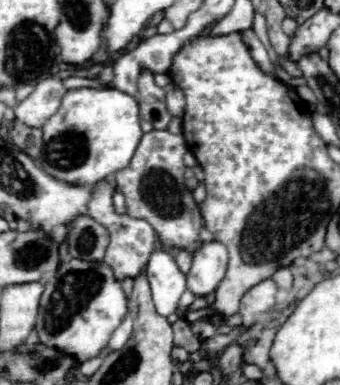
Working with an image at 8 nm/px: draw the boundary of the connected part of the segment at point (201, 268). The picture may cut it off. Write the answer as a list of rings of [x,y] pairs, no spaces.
[[[220,242],[202,244],[202,248],[194,254],[194,262],[190,274],[186,276],[186,286],[194,296],[206,296],[218,288],[226,274],[228,266],[228,250]]]

